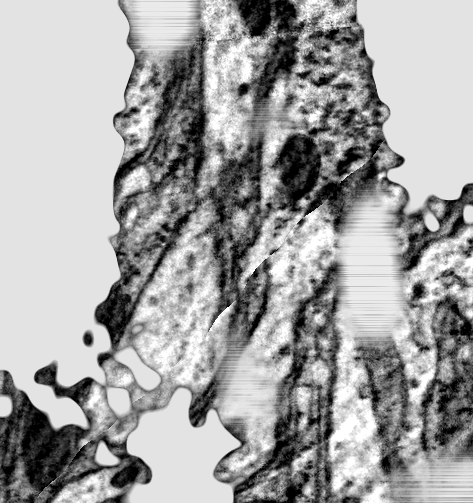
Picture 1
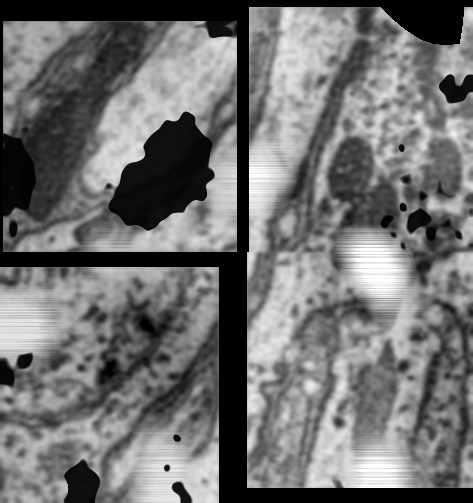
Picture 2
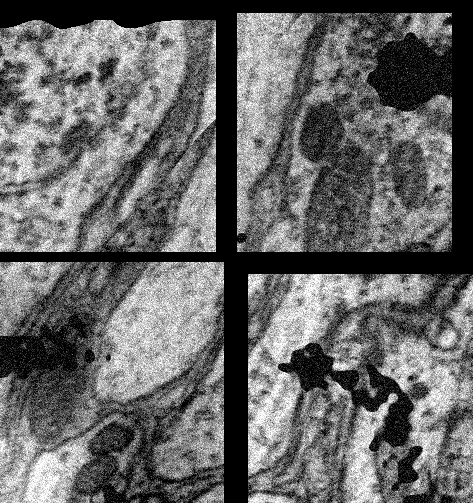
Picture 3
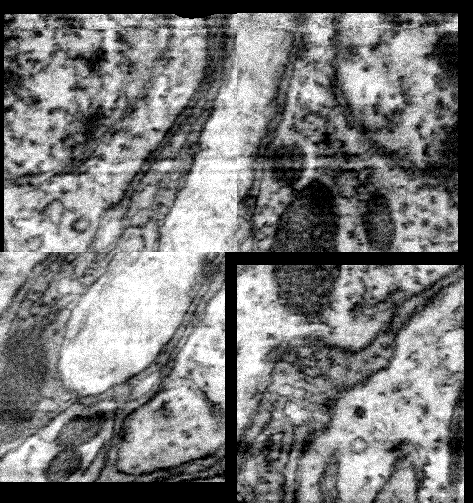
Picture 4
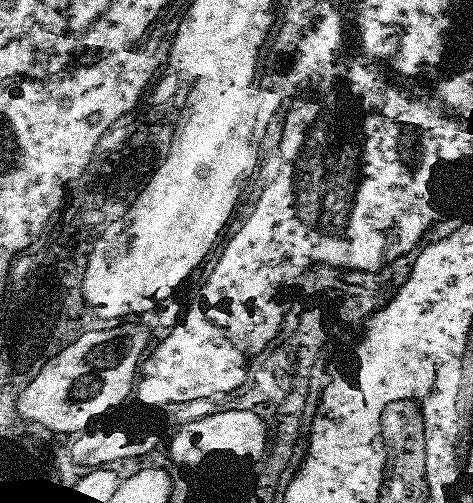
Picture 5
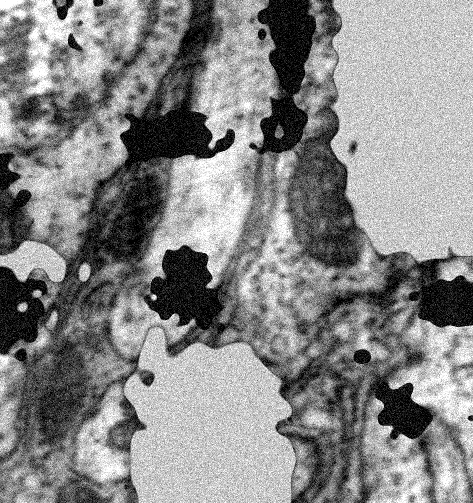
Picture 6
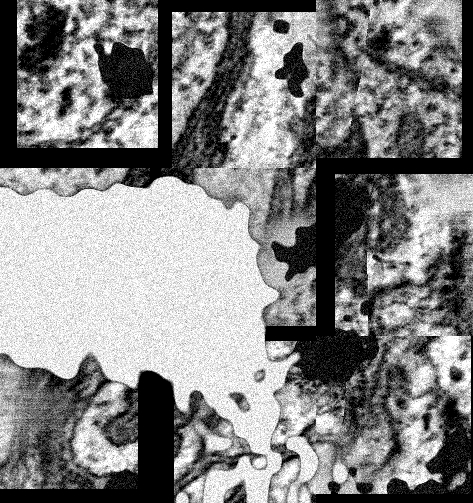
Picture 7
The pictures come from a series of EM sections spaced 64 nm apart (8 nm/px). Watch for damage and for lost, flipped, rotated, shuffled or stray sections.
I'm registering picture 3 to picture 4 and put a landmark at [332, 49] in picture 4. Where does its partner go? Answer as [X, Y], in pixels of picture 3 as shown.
[366, 19]

